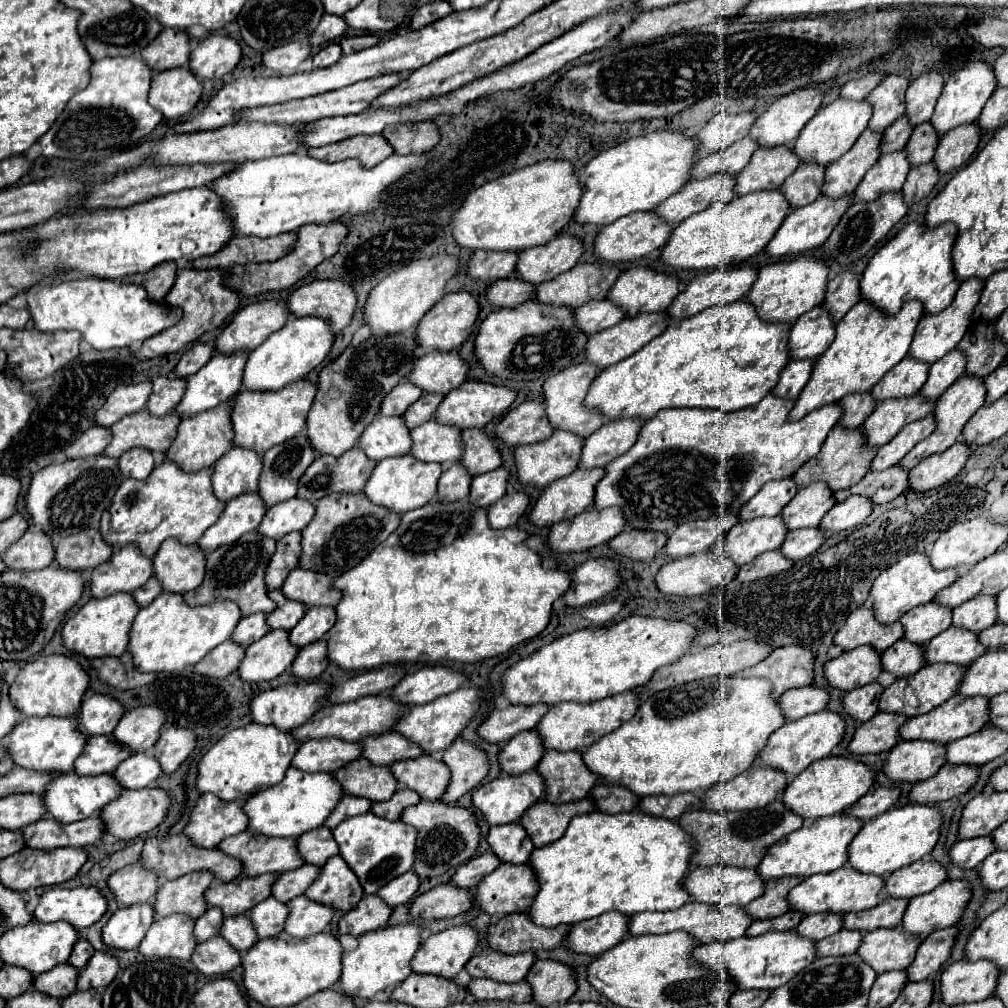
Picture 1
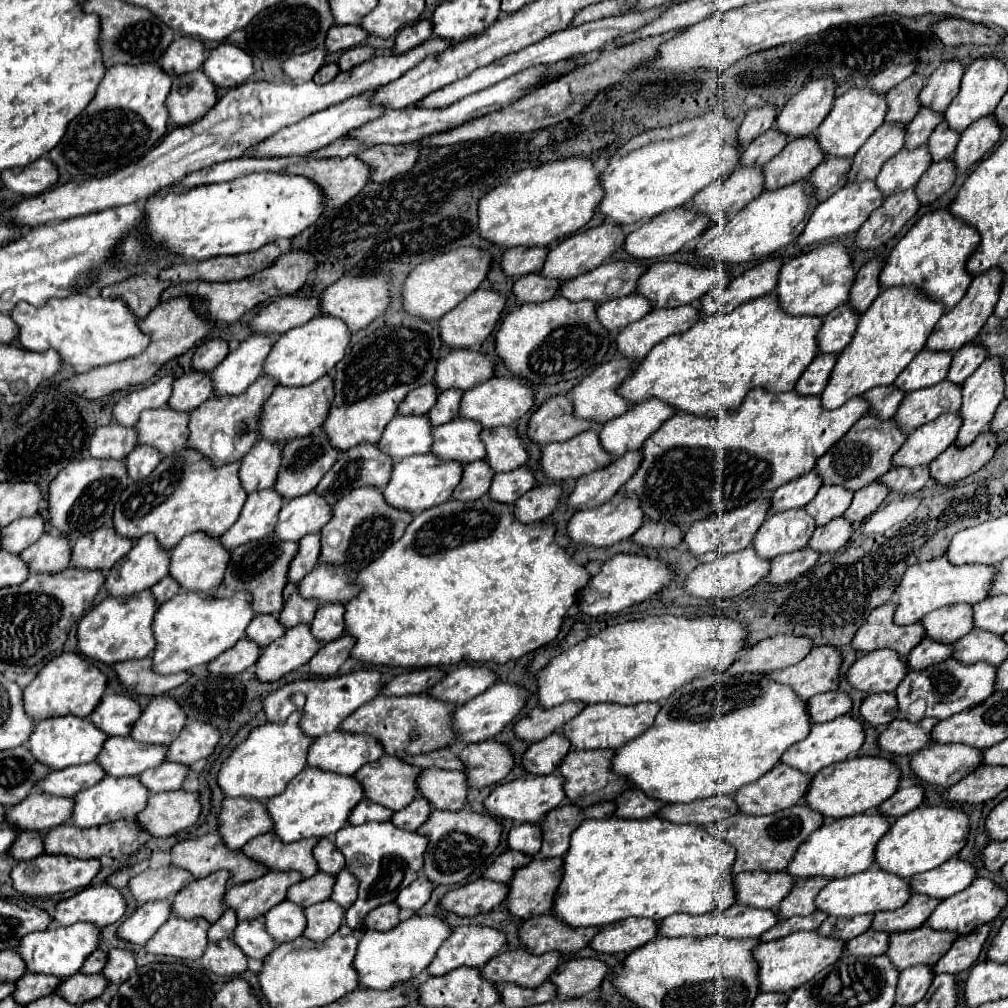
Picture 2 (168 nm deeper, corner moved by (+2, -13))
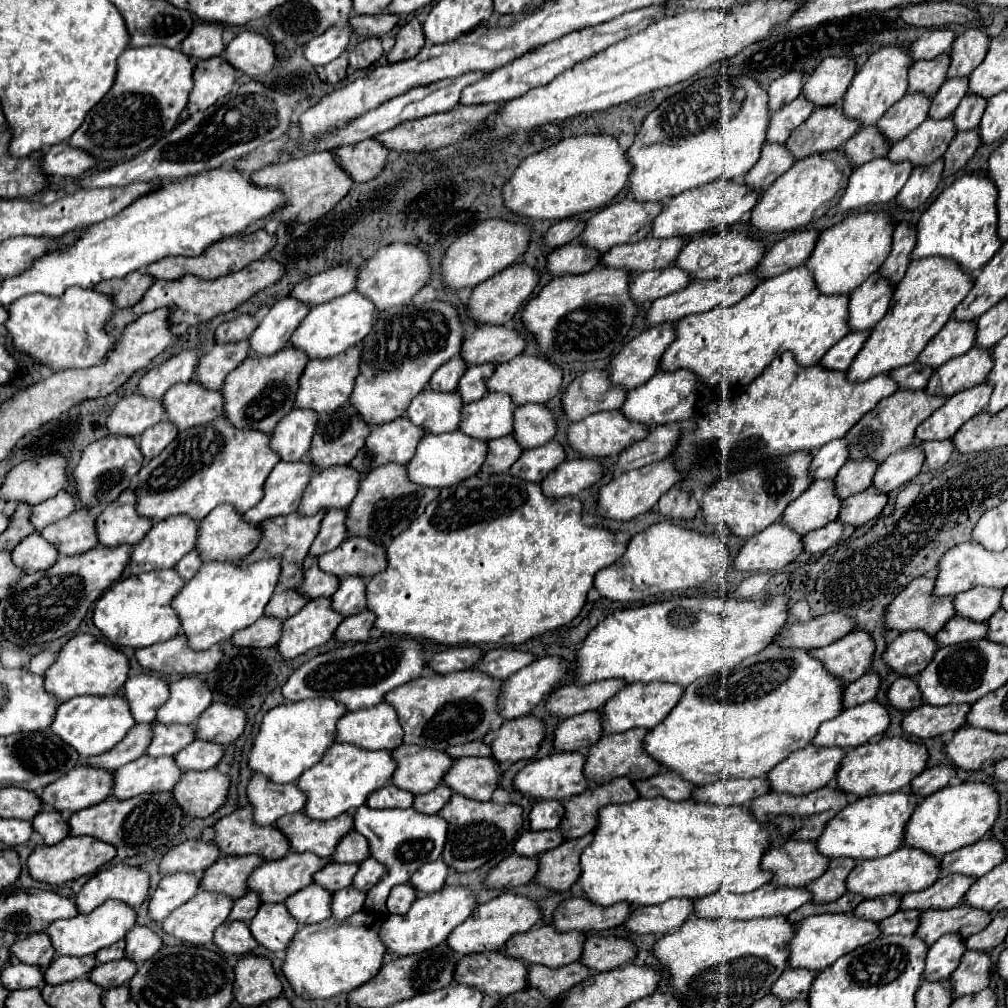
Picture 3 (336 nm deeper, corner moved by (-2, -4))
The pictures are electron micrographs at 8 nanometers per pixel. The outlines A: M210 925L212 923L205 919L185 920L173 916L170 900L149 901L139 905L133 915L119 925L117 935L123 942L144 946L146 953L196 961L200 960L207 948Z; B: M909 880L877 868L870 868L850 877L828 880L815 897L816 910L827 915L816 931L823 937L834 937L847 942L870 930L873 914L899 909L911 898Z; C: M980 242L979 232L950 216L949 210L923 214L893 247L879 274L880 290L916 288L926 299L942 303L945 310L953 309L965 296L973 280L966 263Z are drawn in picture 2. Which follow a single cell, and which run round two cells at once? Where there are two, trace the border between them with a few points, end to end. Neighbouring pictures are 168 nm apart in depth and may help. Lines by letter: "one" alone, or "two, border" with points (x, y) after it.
A: two, border (171, 914), (156, 930), (144, 945)
B: two, border (872, 915), (859, 914), (852, 917), (827, 916)
C: one

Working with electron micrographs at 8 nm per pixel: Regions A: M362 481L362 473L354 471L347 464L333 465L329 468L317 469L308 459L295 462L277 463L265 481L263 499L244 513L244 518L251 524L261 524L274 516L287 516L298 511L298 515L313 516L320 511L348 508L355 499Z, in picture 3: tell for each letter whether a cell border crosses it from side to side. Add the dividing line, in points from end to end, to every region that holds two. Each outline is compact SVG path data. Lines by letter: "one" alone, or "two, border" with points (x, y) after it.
A: two, border (318, 469), (304, 487), (297, 506), (298, 510)

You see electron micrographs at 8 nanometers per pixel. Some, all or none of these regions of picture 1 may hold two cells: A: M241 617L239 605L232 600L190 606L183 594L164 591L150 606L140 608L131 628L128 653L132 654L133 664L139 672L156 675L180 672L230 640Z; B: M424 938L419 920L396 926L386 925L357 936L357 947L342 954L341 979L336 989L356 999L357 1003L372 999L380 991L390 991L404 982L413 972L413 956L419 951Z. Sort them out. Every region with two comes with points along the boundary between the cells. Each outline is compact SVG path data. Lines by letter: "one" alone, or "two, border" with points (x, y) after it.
A: one
B: one

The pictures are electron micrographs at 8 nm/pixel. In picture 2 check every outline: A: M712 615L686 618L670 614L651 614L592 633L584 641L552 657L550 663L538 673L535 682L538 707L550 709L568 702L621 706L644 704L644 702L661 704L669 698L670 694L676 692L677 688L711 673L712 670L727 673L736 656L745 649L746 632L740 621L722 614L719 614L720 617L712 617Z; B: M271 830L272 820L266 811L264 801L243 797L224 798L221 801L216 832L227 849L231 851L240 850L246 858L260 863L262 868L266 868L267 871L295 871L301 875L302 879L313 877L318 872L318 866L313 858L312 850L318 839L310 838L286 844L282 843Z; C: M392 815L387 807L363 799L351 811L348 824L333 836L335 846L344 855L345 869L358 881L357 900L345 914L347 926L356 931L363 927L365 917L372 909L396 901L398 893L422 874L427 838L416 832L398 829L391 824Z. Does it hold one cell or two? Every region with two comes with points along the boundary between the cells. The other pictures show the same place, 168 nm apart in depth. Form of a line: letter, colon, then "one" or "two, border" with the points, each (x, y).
A: one
B: two, border (270, 831), (254, 836), (239, 849)
C: two, border (390, 820), (369, 822), (348, 824)

